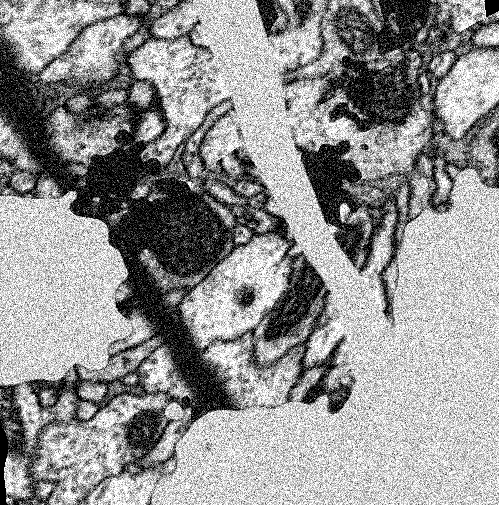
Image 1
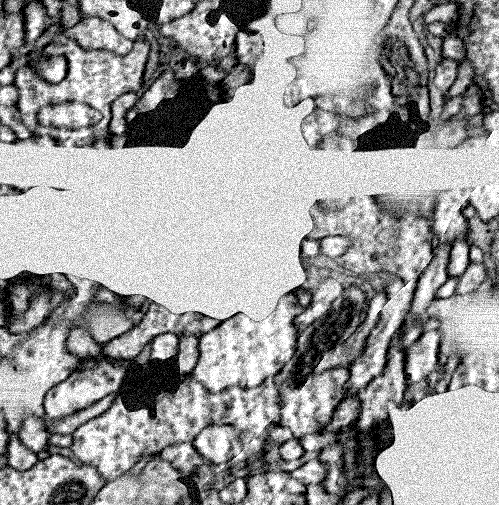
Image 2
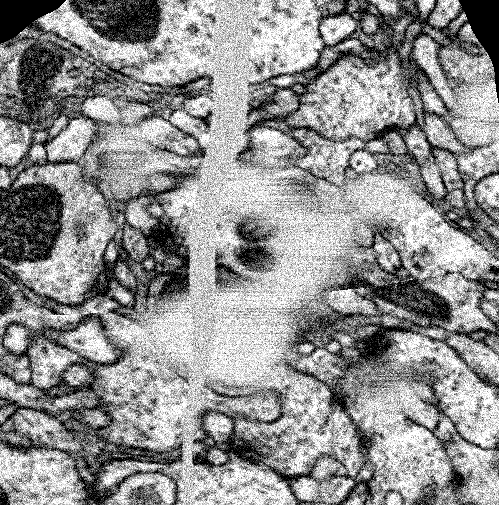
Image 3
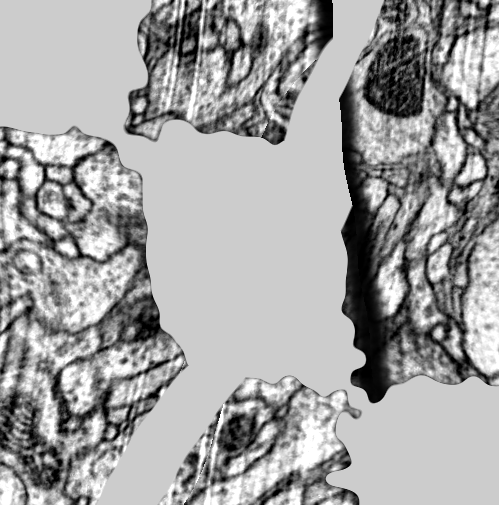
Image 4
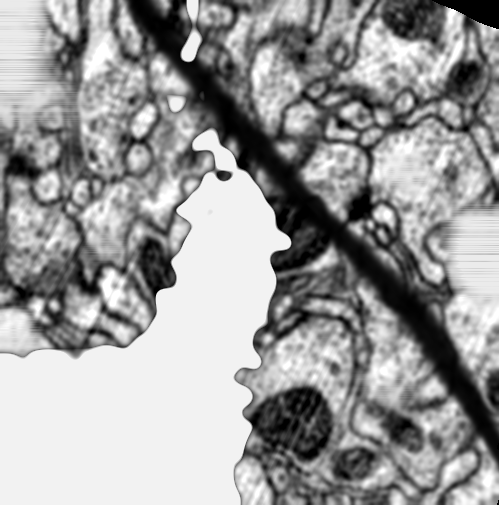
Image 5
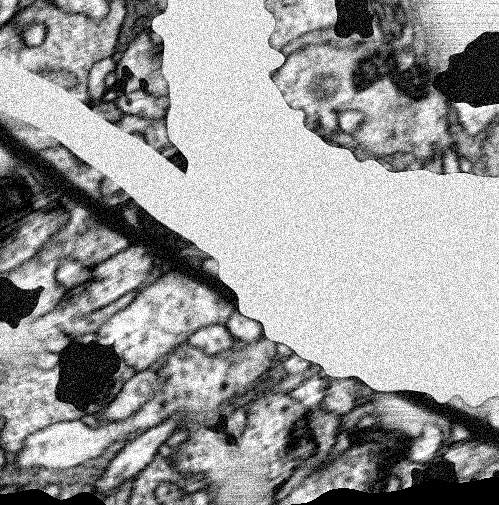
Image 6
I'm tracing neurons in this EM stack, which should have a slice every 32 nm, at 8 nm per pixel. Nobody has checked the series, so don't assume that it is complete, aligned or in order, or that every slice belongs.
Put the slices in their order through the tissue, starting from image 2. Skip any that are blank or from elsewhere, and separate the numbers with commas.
2, 6, 1, 5, 4, 3

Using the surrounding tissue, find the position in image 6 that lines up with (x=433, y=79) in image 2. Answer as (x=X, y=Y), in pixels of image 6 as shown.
(x=417, y=18)

